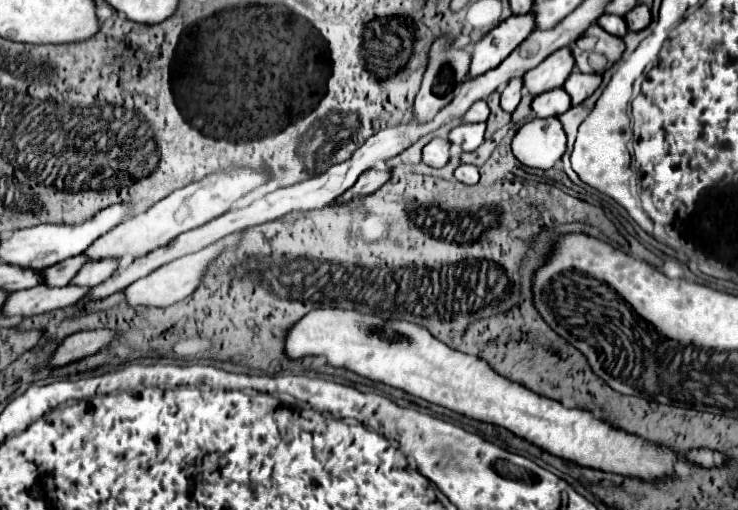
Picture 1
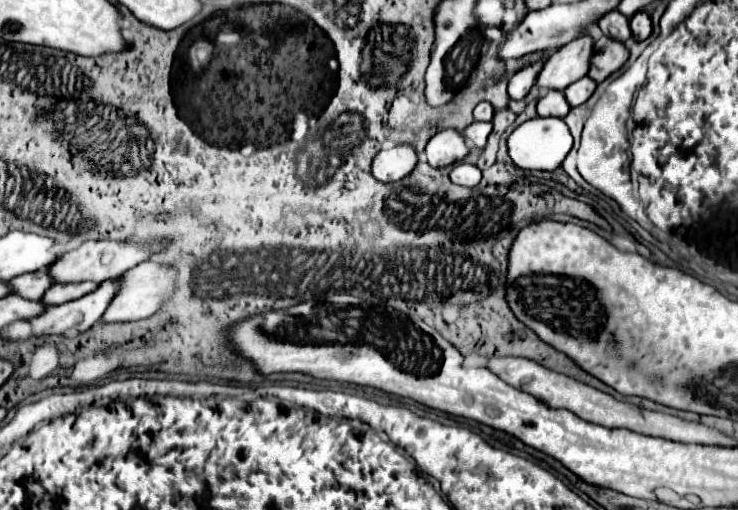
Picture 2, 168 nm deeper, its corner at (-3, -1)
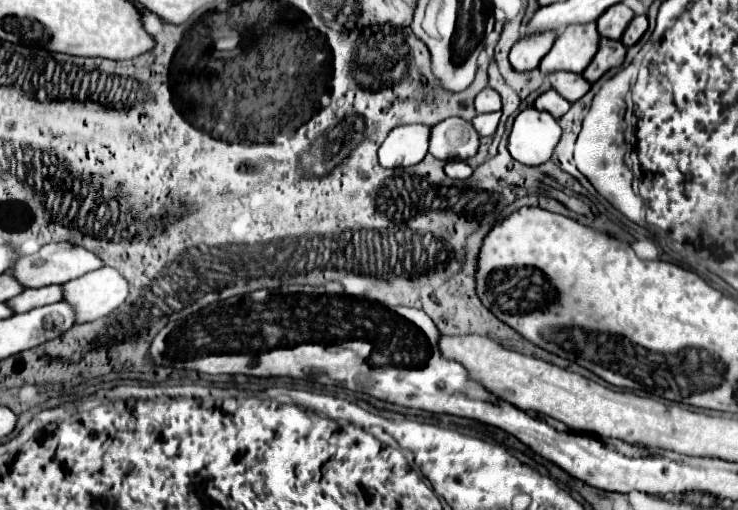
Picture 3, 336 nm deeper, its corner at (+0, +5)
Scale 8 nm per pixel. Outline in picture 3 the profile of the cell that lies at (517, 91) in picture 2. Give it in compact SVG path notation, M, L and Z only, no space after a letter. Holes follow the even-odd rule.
M541 31L541 33L533 33L533 35L519 39L513 45L511 55L509 55L513 69L517 69L517 71L535 69L539 65L539 61L547 55L555 37L557 37L557 31Z

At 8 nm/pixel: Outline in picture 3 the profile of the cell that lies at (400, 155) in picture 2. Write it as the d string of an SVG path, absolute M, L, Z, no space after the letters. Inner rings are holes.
M403 125L395 127L379 147L379 163L383 167L409 167L427 155L429 125Z

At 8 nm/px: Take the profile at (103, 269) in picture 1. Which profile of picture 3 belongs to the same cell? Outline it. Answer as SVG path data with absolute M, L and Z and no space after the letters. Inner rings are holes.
M39 287L39 289L27 289L15 299L7 301L7 307L13 307L13 313L25 313L41 305L49 305L61 301L61 287Z

